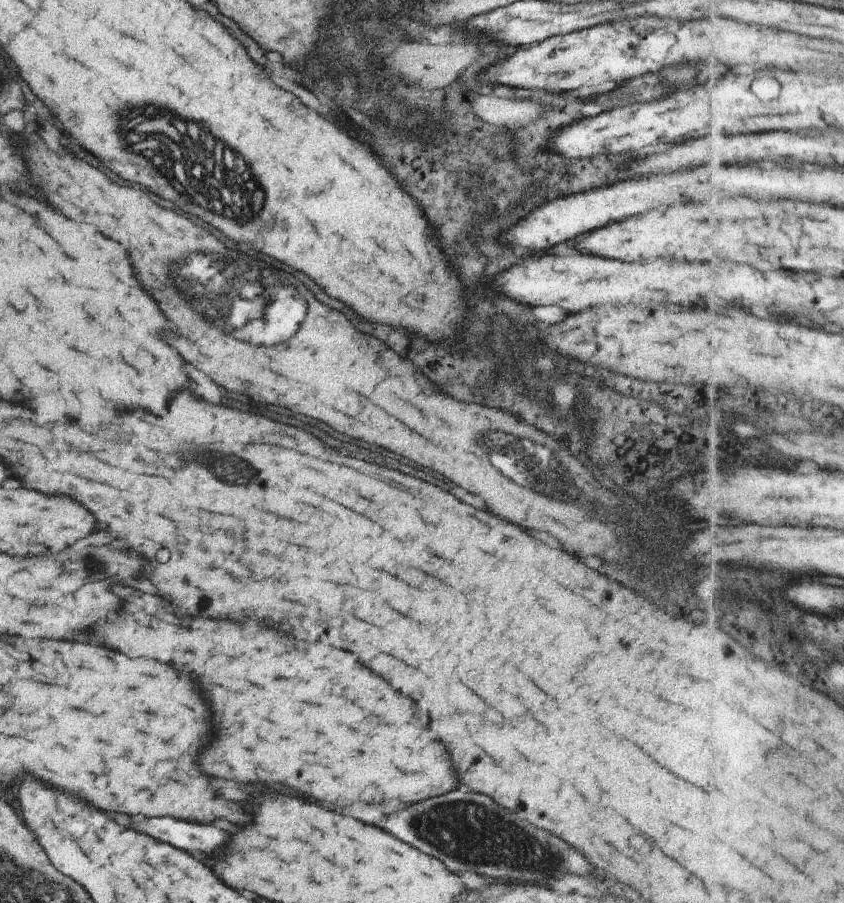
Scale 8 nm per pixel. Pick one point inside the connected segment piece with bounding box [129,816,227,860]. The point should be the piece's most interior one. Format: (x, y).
(196, 839)

